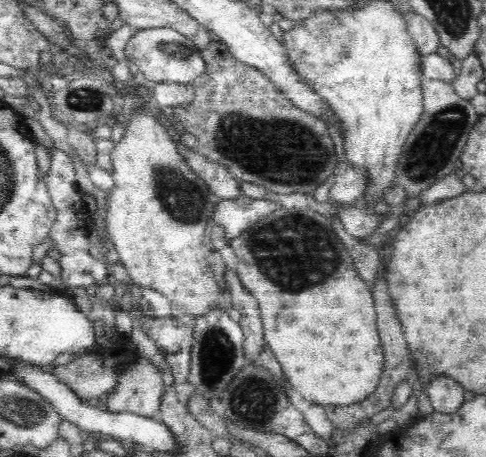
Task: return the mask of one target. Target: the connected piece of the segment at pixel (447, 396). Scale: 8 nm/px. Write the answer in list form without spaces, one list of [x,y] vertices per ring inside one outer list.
[[[447,376],[435,377],[424,389],[434,412],[445,414],[456,413],[465,404],[465,392],[463,386]]]

